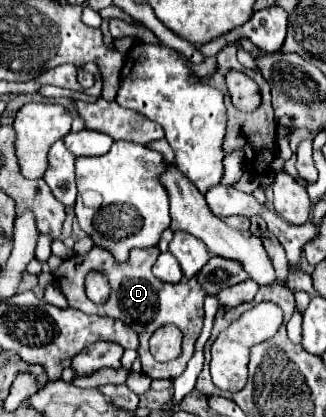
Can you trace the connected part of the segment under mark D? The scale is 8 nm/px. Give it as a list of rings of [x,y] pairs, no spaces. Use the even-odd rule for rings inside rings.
[[[93,246],[87,254],[79,256],[71,256],[67,258],[57,270],[55,270],[55,282],[61,288],[61,292],[65,294],[65,298],[69,300],[69,304],[85,314],[97,314],[97,316],[113,316],[113,318],[123,318],[131,328],[135,328],[135,332],[141,336],[141,344],[139,344],[139,358],[143,364],[143,372],[149,378],[175,378],[175,376],[165,376],[165,374],[177,374],[181,376],[187,368],[189,358],[193,356],[193,348],[195,348],[195,340],[201,334],[203,328],[203,300],[205,300],[205,292],[201,292],[201,286],[197,284],[195,278],[187,280],[183,278],[177,284],[167,284],[161,282],[153,276],[151,268],[155,264],[159,256],[159,248],[143,248],[143,250],[131,250],[127,262],[117,262],[113,258],[111,252],[107,252],[101,246]],[[91,270],[101,270],[109,276],[109,282],[113,284],[113,296],[109,298],[109,302],[101,308],[97,308],[97,304],[93,304],[91,300],[87,300],[85,296],[85,276]],[[163,324],[175,324],[179,326],[179,330],[185,334],[185,354],[181,354],[177,360],[171,360],[167,364],[155,362],[155,358],[149,352],[149,338],[153,334],[155,328],[163,326]]]

